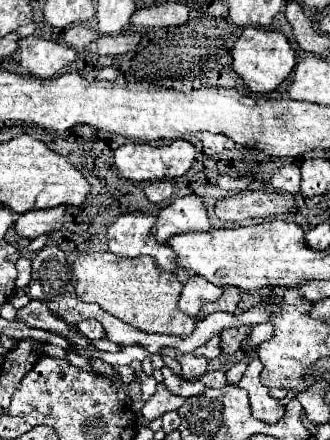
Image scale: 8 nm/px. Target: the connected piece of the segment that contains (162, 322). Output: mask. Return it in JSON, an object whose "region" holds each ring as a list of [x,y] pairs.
{"region":[[[111,252],[84,253],[73,264],[77,278],[77,296],[83,302],[95,302],[115,318],[155,334],[175,334],[187,338],[195,330],[195,318],[177,308],[183,284],[175,272],[157,268],[151,256],[139,258],[117,258]]]}

